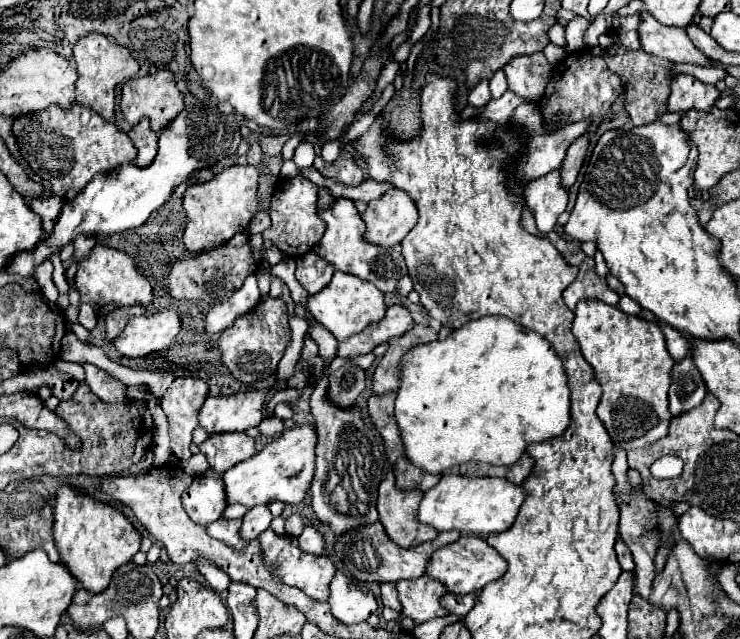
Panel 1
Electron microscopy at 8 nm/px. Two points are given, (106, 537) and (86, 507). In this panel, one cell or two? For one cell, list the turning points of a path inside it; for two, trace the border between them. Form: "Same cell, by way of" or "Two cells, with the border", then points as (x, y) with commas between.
Same cell, by way of (108, 521)

